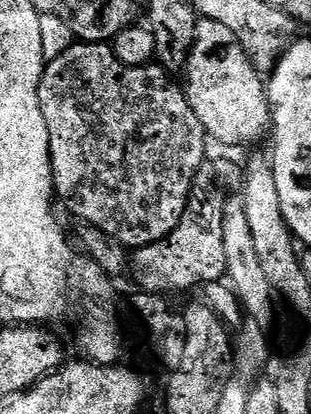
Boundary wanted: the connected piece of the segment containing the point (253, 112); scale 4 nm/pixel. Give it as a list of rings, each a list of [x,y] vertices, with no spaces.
[[[199,18],[196,24],[195,45],[191,50],[185,67],[185,93],[189,100],[189,108],[197,112],[197,120],[201,120],[203,130],[212,143],[220,142],[223,146],[251,146],[263,137],[268,137],[272,129],[271,103],[267,101],[267,87],[264,75],[249,60],[245,48],[217,20]]]

